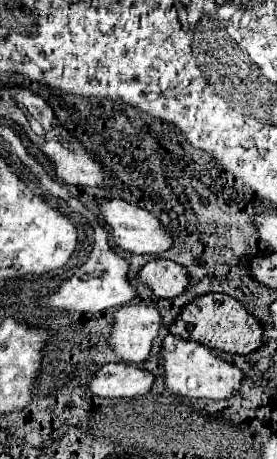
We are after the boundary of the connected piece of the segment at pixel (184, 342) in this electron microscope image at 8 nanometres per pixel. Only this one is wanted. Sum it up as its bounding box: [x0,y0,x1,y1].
[160,335,246,401]

